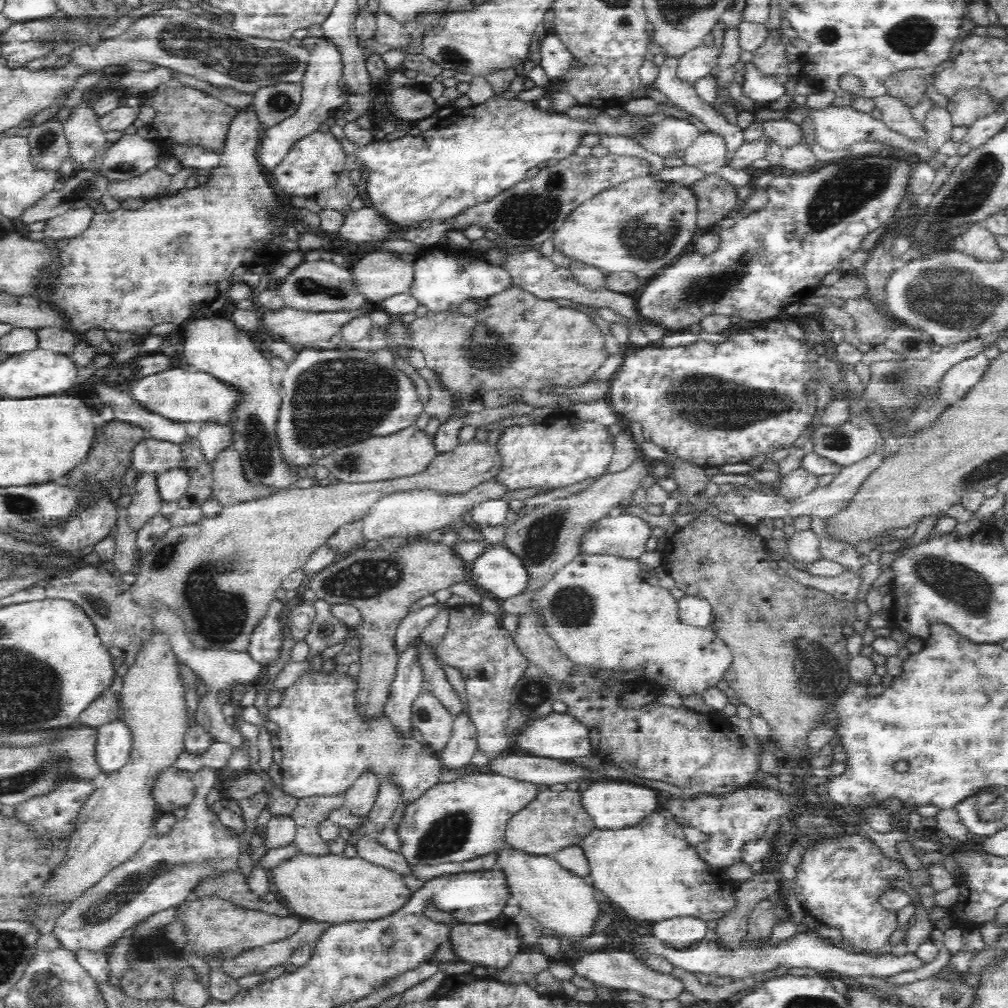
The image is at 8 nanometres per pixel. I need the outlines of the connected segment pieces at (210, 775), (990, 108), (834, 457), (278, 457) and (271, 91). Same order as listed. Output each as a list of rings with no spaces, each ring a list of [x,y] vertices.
[[[200,766],[196,772],[190,773],[190,776],[195,783],[195,798],[186,808],[186,816],[174,825],[169,834],[148,837],[136,854],[112,868],[94,886],[86,888],[78,898],[72,900],[68,910],[58,917],[53,934],[56,935],[61,950],[74,954],[80,950],[105,952],[106,948],[114,946],[122,939],[123,932],[134,924],[172,905],[179,906],[182,900],[190,896],[196,882],[200,882],[200,878],[204,878],[206,874],[237,868],[237,857],[240,855],[242,844],[234,833],[222,826],[219,816],[206,807],[206,798],[213,789],[219,770],[210,766]]]
[[[970,86],[958,89],[954,96],[948,98],[947,110],[951,122],[956,126],[970,127],[980,120],[997,112],[1000,100],[996,100],[989,89],[984,86]]]
[[[864,417],[850,419],[841,427],[817,426],[811,439],[814,453],[830,466],[843,469],[856,465],[876,451],[881,429]]]
[[[193,317],[183,324],[182,329],[184,360],[220,384],[228,385],[228,389],[234,392],[228,414],[219,417],[218,422],[230,429],[232,445],[241,456],[245,481],[274,494],[298,488],[304,470],[284,455],[277,430],[282,396],[278,395],[278,388],[270,379],[272,367],[262,355],[261,348],[245,331],[237,329],[224,317]]]
[[[278,83],[256,91],[253,103],[262,126],[270,128],[291,116],[301,102],[301,83]]]

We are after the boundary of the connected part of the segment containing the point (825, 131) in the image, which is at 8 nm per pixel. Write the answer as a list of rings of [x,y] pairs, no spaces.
[[[831,107],[821,111],[810,111],[812,119],[814,119],[815,137],[820,150],[826,150],[833,153],[841,153],[850,151],[850,146],[860,144],[860,142],[877,141],[891,146],[893,149],[899,149],[901,152],[912,152],[920,157],[933,156],[937,151],[928,150],[920,144],[914,144],[904,135],[889,130],[881,120],[875,120],[871,114],[863,115],[856,112],[850,107]]]

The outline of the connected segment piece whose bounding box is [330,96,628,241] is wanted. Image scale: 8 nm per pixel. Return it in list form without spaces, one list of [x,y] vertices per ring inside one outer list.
[[[494,96],[486,102],[471,105],[460,111],[462,114],[458,119],[445,128],[438,125],[414,138],[406,133],[405,136],[395,140],[374,139],[365,144],[350,142],[344,136],[344,128],[331,122],[330,132],[342,142],[346,155],[356,157],[369,170],[369,177],[362,187],[366,189],[370,206],[378,213],[380,220],[384,221],[384,235],[379,240],[386,240],[390,234],[402,234],[424,221],[433,223],[450,221],[474,205],[492,200],[497,194],[526,179],[526,172],[538,166],[540,162],[546,162],[550,158],[560,160],[565,155],[574,153],[582,135],[586,133],[594,133],[597,129],[616,136],[618,134],[627,136],[628,133],[625,122],[617,125],[617,122],[613,122],[605,115],[600,116],[596,124],[587,126],[569,120],[562,114],[540,112],[531,102],[521,101],[518,98],[506,99]]]

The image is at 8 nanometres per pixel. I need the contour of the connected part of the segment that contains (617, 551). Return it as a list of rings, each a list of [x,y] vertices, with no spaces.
[[[614,512],[586,527],[577,543],[578,554],[638,558],[647,551],[651,530],[638,516]]]

